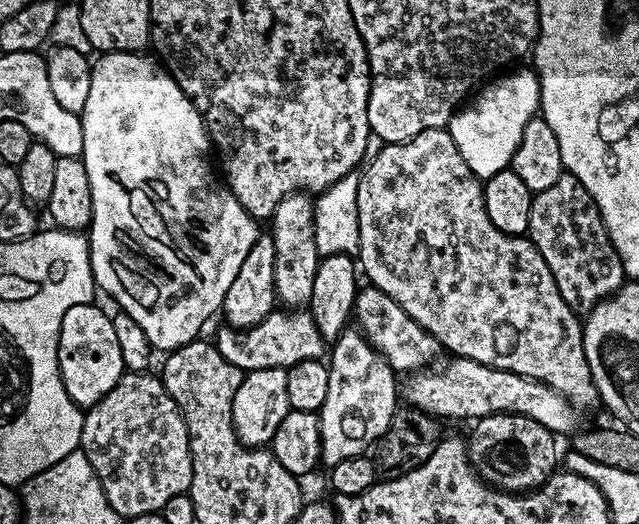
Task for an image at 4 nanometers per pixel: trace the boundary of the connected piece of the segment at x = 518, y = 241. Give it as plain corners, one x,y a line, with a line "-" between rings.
446,128
421,131
408,141
384,144
376,157
370,158
362,166
359,173
359,186
357,187
357,219
359,220
359,251
358,264
367,272
367,281
376,285
393,303
397,303
433,339
439,341
444,350
447,349
455,357
468,357
477,363
485,363
494,369
504,369
510,373
516,373
522,377
528,377
534,381
540,381
549,386
553,391
560,393
566,401
570,401
576,409
586,411
591,404
599,401
599,392
591,378
589,363
585,359
585,347
583,346
583,327
580,318
574,309
561,299
561,291
557,291
557,283
537,247
526,236
506,233
497,227
493,227
493,219
489,219
489,211
485,211
485,199
483,198
484,182
475,177
469,171
469,163
461,159
461,151
457,151
457,143
453,143
451,134

